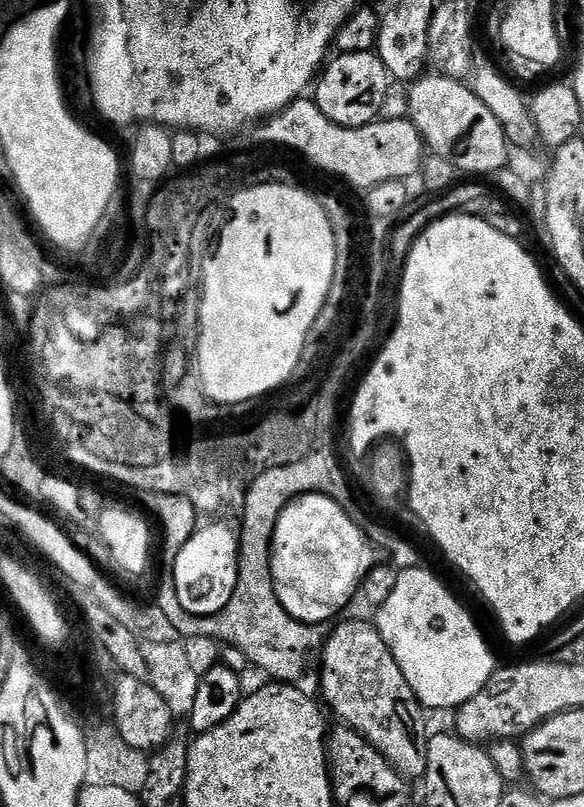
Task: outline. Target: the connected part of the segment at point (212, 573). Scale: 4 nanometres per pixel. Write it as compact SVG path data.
M225 523L216 524L209 528L195 530L190 539L183 544L182 550L173 557L174 568L170 573L173 582L173 597L181 603L184 612L195 616L213 616L229 604L237 588L237 568L240 565L239 535L237 531Z

